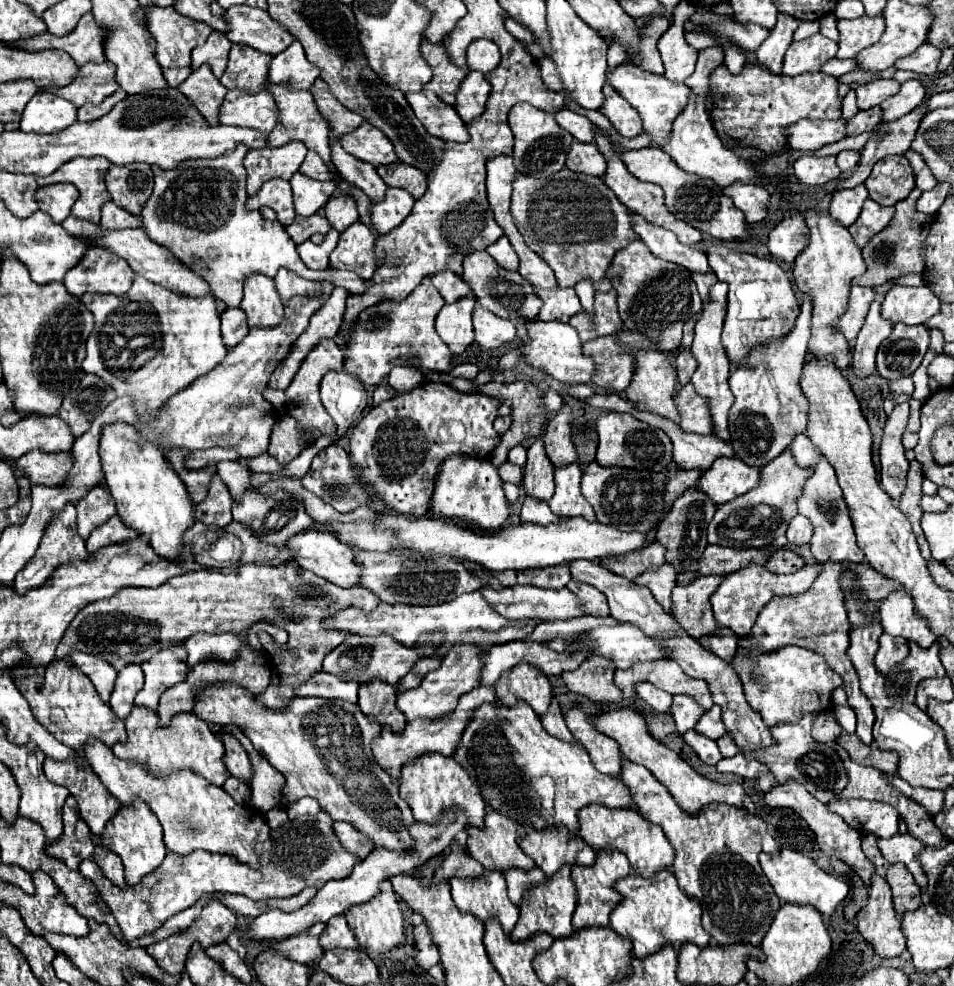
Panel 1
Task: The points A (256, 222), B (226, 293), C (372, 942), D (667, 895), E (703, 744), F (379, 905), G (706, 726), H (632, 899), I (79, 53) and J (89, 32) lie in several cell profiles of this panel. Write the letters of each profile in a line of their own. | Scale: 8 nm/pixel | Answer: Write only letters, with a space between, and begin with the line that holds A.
A B
C F
D H
E
G
I J

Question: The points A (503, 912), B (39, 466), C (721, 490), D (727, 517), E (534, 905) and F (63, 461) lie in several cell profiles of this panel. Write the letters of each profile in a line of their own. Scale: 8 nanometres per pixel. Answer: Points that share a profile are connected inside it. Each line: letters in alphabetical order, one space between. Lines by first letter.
A
B F
C
D
E

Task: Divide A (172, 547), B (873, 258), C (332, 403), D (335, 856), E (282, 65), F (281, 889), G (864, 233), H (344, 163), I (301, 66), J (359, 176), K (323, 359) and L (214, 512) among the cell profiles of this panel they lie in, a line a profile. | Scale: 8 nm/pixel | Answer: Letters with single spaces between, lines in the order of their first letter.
A
B
C
D F
E I
G
H J
K
L

